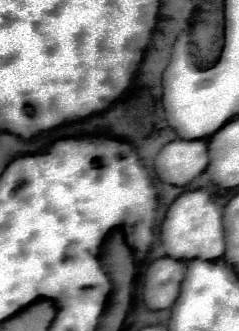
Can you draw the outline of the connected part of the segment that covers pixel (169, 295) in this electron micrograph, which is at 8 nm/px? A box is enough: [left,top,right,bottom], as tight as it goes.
[143,258,185,310]

